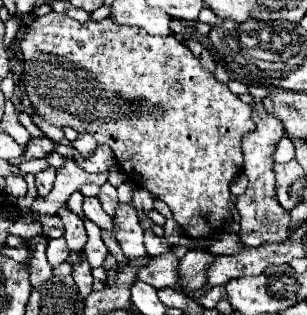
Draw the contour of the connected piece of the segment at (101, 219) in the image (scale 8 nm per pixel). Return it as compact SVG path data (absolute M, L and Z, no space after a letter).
M86 197L82 203L82 209L90 221L94 221L100 229L106 229L112 233L112 217L102 209L102 205L96 197Z

